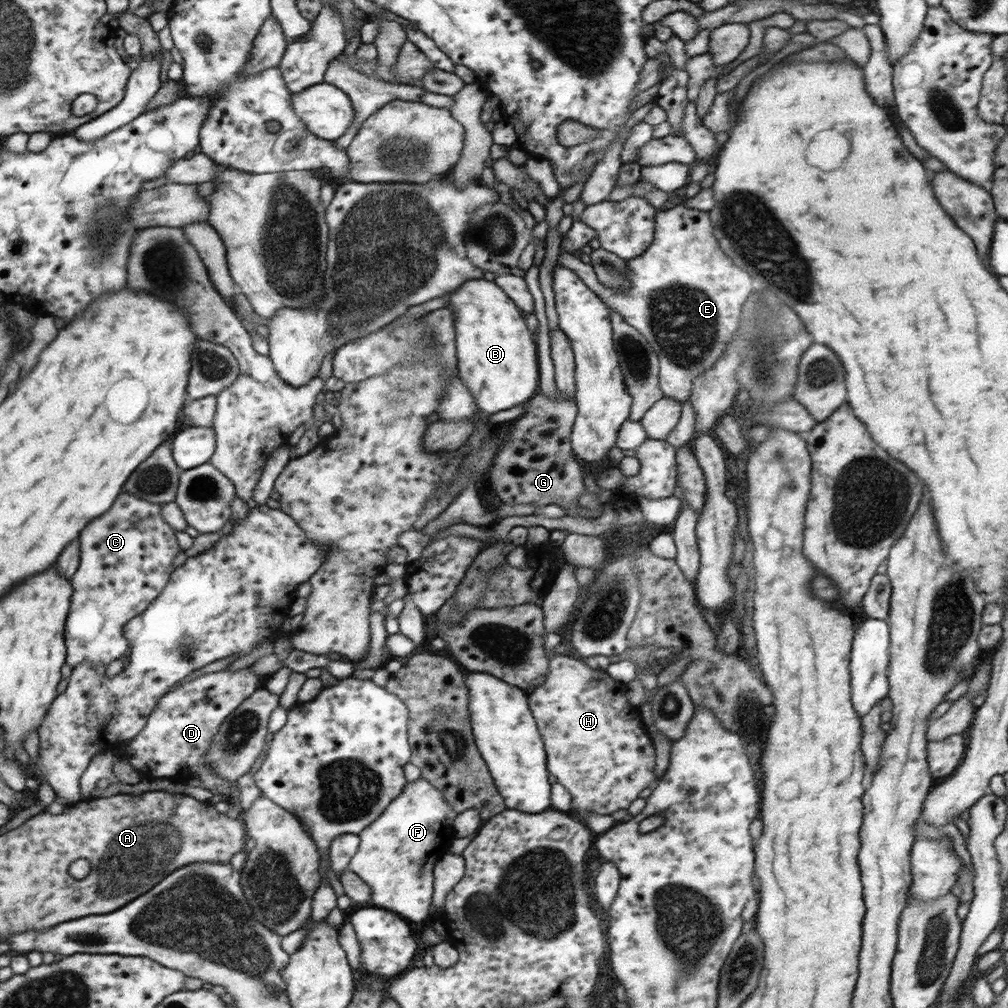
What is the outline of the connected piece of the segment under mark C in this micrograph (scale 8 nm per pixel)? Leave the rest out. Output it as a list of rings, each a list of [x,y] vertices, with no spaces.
[[[128,491],[122,492],[110,510],[92,519],[79,534],[81,559],[74,577],[70,579],[74,584],[74,608],[69,608],[70,624],[66,624],[65,632],[66,640],[70,640],[70,660],[66,661],[72,669],[84,661],[90,661],[90,665],[94,666],[103,662],[108,666],[120,658],[129,647],[125,627],[134,616],[142,615],[169,584],[174,570],[172,562],[180,552],[180,546],[174,536],[174,528],[162,519],[161,506]]]

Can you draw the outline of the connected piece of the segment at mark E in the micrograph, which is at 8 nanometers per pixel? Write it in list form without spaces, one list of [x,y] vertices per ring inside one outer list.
[[[681,204],[671,209],[656,209],[655,221],[655,236],[650,247],[642,255],[627,262],[631,284],[626,291],[604,286],[597,280],[592,266],[581,262],[576,254],[563,250],[562,238],[557,264],[572,270],[604,304],[608,304],[624,317],[626,323],[646,337],[658,355],[660,390],[665,397],[684,403],[690,397],[694,378],[709,370],[722,357],[722,352],[726,351],[728,343],[732,341],[732,334],[738,328],[738,318],[743,312],[742,304],[749,300],[748,296],[754,291],[752,286],[758,287],[758,284],[752,284],[752,276],[746,270],[736,268],[722,251],[708,211]]]

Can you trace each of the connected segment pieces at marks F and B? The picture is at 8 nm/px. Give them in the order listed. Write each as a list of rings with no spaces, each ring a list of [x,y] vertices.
[[[424,778],[408,783],[401,796],[390,802],[372,824],[357,835],[360,845],[348,868],[355,872],[372,891],[370,905],[389,910],[403,917],[408,922],[426,923],[432,907],[434,867],[456,838],[452,823],[458,812],[442,794]]]
[[[486,279],[466,280],[462,286],[450,293],[448,307],[445,308],[454,312],[459,376],[474,395],[481,412],[496,414],[528,402],[539,388],[540,374],[537,343],[534,334],[528,329],[527,315],[519,310],[496,282]]]

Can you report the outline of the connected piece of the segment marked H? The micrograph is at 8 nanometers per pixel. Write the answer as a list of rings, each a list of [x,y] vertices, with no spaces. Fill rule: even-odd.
[[[553,654],[544,683],[528,695],[530,711],[547,753],[547,769],[571,795],[572,809],[578,813],[604,816],[627,809],[651,782],[658,779],[654,771],[655,746],[641,720],[640,706],[627,701],[627,690],[627,684],[611,677],[606,670],[592,669],[582,659]]]

